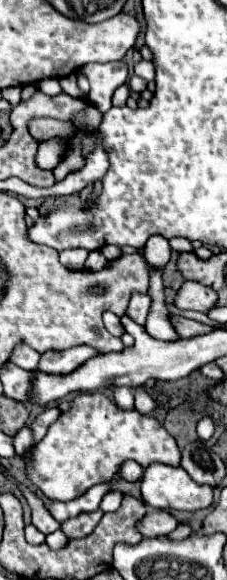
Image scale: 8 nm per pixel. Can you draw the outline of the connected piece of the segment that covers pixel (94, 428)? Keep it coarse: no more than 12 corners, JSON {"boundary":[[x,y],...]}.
{"boundary":[[105,394],[71,402],[25,474],[69,502],[125,460],[179,466],[155,418]]}

